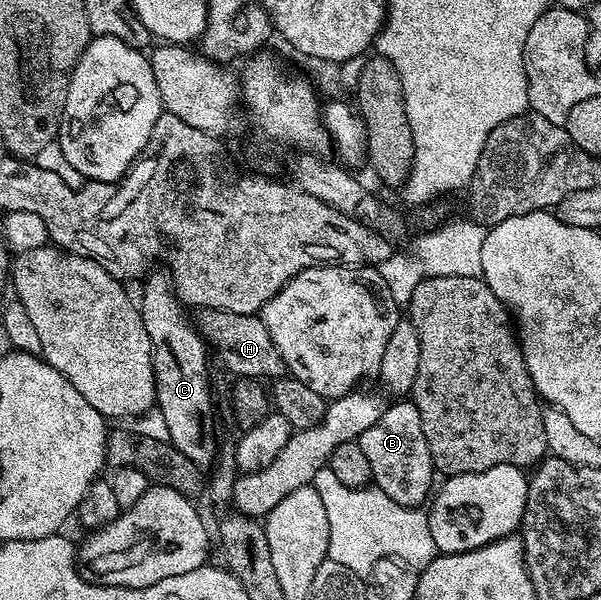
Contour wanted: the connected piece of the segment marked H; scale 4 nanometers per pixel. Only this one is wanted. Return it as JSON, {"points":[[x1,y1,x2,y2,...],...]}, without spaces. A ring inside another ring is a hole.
{"points":[[201,309,196,316,196,327,202,339,211,349,214,348,222,355,222,364,238,378,262,380,281,378,287,375,286,363,276,350,276,342,272,342,272,334,268,334,268,326,264,326,261,315,245,316,232,314,224,310],[198,316,198,320,197,320]]}

